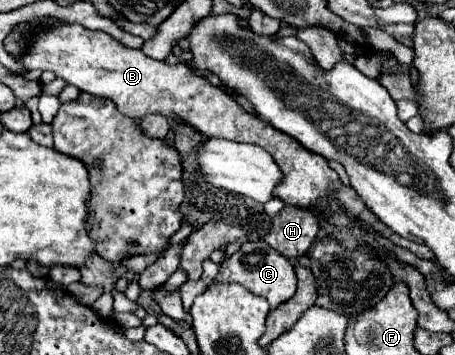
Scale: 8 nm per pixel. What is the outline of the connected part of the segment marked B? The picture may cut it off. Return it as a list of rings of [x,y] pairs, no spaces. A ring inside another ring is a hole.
[[[63,24],[41,34],[33,36],[29,52],[19,62],[29,70],[49,70],[55,76],[63,78],[65,82],[73,84],[87,94],[101,96],[111,100],[117,110],[129,118],[143,118],[147,114],[161,114],[175,122],[185,122],[199,130],[203,136],[221,136],[233,142],[247,142],[265,148],[279,170],[283,172],[281,182],[273,190],[273,196],[283,200],[285,206],[299,206],[303,210],[317,210],[321,216],[321,228],[327,238],[341,244],[343,250],[359,250],[363,244],[373,242],[363,230],[361,224],[369,224],[377,234],[385,236],[395,246],[401,246],[413,252],[417,258],[433,260],[433,252],[427,246],[409,242],[397,234],[393,234],[373,212],[359,202],[353,188],[343,186],[337,174],[329,168],[327,160],[319,154],[305,150],[295,138],[283,134],[281,130],[273,128],[269,122],[261,120],[255,114],[247,114],[223,88],[213,86],[207,78],[193,74],[187,64],[167,64],[145,56],[141,50],[133,50],[117,42],[105,32],[87,30],[79,24]],[[329,196],[337,200],[337,204],[349,216],[347,226],[335,226],[329,222]]]

